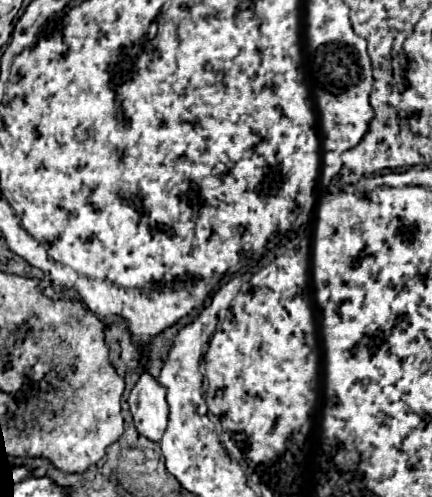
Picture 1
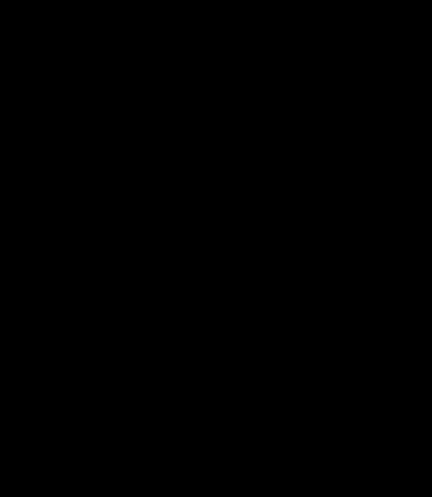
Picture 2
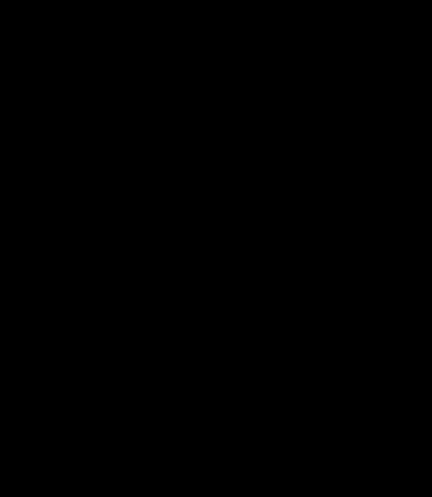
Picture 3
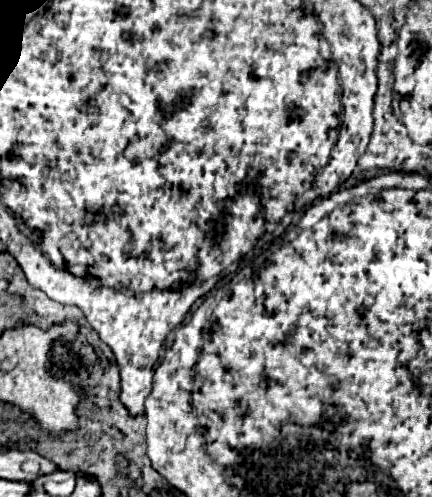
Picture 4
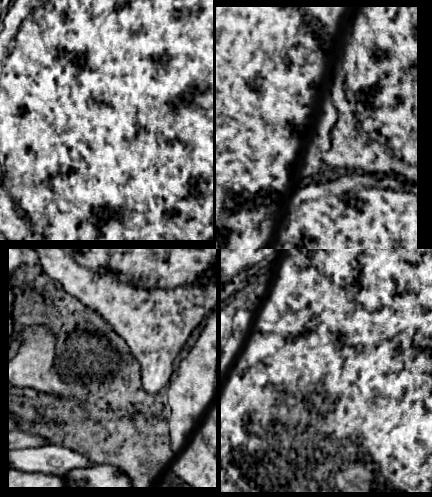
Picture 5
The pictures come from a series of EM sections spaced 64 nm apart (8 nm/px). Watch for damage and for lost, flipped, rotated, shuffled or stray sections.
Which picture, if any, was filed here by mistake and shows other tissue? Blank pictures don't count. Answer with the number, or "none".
none

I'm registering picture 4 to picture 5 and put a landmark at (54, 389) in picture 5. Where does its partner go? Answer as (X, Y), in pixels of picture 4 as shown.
(36, 394)

